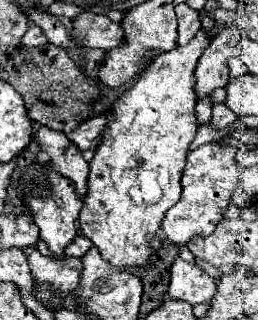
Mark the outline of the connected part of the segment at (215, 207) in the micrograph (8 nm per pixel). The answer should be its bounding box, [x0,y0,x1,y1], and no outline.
[162,144,242,244]

